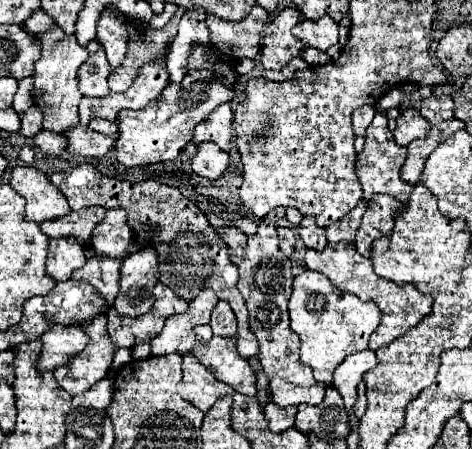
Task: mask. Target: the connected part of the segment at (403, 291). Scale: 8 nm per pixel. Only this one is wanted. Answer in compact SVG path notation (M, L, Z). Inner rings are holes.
M336 242L336 244L328 244L322 252L316 250L308 250L306 258L304 258L306 266L310 270L316 270L324 276L328 276L328 280L340 288L346 290L354 296L358 296L360 300L368 302L376 302L378 308L382 310L382 322L376 328L376 332L370 336L370 344L372 346L380 346L380 344L388 344L390 340L402 336L404 332L408 332L410 328L414 328L424 316L430 314L432 310L432 296L426 296L422 292L418 292L418 288L414 288L412 284L394 284L392 280L380 278L376 276L370 258L360 256L360 252L356 250L354 244L346 244L346 242Z

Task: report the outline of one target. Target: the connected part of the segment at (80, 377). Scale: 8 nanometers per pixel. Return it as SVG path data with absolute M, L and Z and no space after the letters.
M98 314L88 324L84 324L84 332L88 334L90 344L80 354L76 354L72 362L54 372L58 384L70 396L82 394L92 384L102 380L110 370L116 352L114 342L110 336L106 336L106 314Z

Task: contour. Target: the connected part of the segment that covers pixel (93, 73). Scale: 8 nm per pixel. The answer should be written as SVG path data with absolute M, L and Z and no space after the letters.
M92 40L88 46L88 60L78 68L78 84L80 84L80 92L84 96L106 96L110 92L108 88L108 74L110 74L110 64L106 60L106 54L102 52L102 46Z

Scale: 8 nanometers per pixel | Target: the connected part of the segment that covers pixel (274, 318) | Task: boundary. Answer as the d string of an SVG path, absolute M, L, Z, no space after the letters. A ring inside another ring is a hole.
M277 207L267 214L258 226L258 232L248 238L248 250L242 260L232 256L232 262L240 270L238 290L246 302L250 312L250 330L258 338L260 344L260 364L264 374L270 380L270 400L276 406L298 406L298 404L320 404L324 400L324 392L328 384L318 384L308 366L302 366L298 360L300 340L296 332L292 332L288 322L288 298L292 292L292 264L278 248L276 223L285 216L285 207Z

